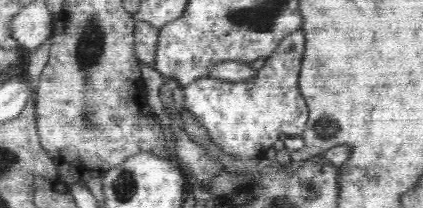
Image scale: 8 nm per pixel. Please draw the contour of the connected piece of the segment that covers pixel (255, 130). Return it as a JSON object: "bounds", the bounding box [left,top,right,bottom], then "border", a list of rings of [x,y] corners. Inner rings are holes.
{"bounds":[183,30,309,160],"border":[[[304,30],[289,33],[278,44],[275,51],[267,57],[265,64],[256,73],[254,79],[248,81],[228,82],[206,76],[185,85],[183,111],[188,112],[205,129],[209,142],[215,144],[226,155],[236,157],[236,160],[257,160],[272,153],[272,147],[282,133],[288,137],[301,136],[308,124],[309,110],[303,94],[300,93],[300,65],[304,57],[304,47],[307,44]]]}

